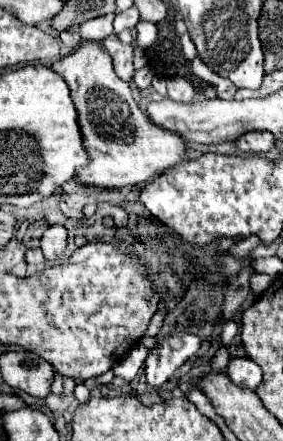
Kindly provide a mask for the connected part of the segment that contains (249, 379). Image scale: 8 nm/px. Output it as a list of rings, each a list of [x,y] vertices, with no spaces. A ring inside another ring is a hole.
[[[232,357],[226,367],[226,373],[236,385],[248,389],[256,389],[262,379],[262,369],[248,357]]]

